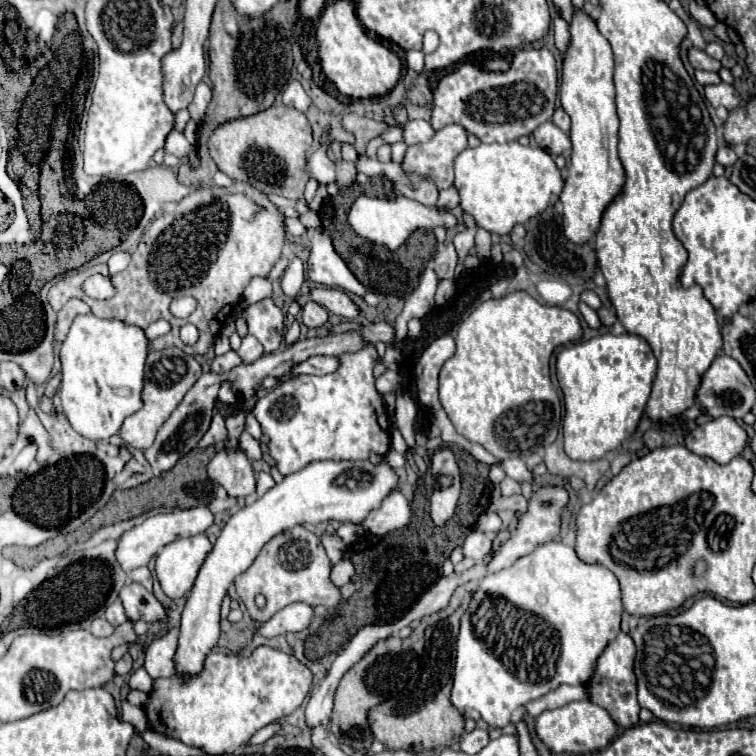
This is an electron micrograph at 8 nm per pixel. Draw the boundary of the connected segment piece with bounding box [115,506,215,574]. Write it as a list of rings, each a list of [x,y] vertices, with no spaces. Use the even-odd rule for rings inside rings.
[[[195,506],[195,508],[189,508],[189,510],[171,510],[171,512],[151,516],[143,524],[139,524],[139,526],[121,534],[121,538],[117,542],[117,548],[115,548],[115,558],[117,558],[119,566],[129,574],[133,568],[147,566],[151,556],[155,556],[165,544],[169,544],[177,538],[203,534],[207,528],[213,526],[213,520],[215,520],[215,516],[211,514],[211,510],[207,506]]]

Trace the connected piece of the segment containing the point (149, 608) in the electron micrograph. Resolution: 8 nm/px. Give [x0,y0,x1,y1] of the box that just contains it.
[119,582,167,624]

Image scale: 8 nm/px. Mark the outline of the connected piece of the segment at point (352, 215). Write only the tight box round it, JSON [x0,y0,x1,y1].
[349,194,457,250]

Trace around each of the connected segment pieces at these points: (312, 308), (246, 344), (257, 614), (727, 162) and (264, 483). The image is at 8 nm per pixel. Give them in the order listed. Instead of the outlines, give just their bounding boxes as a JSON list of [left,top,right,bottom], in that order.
[[301,302,329,328],[237,334,265,364],[235,526,341,624],[717,144,737,168],[257,472,275,496]]

